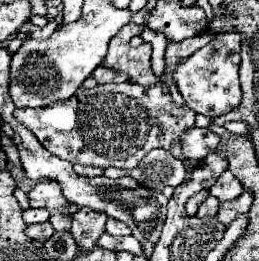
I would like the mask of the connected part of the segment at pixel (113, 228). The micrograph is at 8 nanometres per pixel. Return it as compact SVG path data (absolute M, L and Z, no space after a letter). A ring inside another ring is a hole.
M107 219L105 231L107 231L109 235L131 235L131 229L129 229L125 223L115 221L115 219Z

